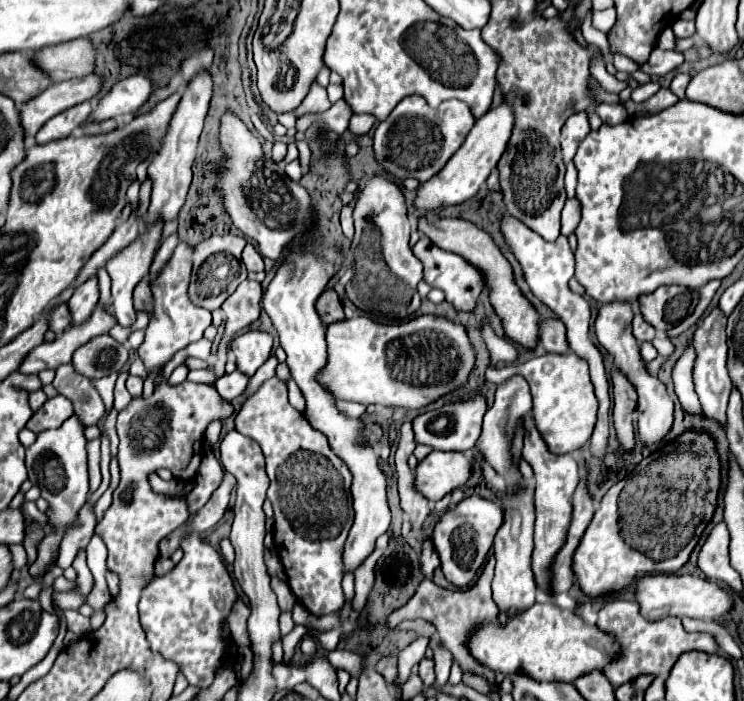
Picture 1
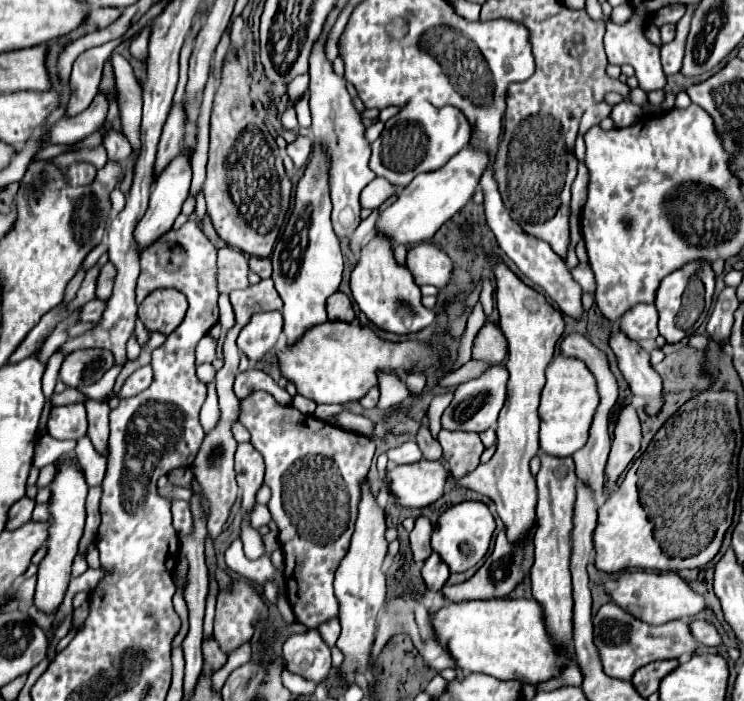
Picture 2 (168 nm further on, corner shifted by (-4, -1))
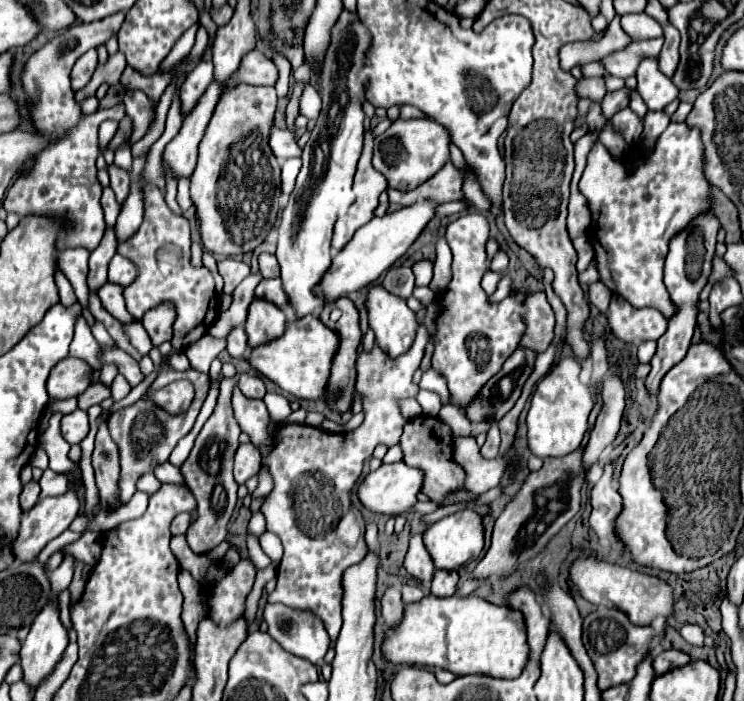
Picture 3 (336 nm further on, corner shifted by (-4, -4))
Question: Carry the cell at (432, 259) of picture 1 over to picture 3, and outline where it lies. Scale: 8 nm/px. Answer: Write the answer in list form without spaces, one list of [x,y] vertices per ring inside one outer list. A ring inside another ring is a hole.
[[[421,259],[413,265],[415,271],[415,285],[429,285],[429,281],[433,279],[433,261],[429,259]]]

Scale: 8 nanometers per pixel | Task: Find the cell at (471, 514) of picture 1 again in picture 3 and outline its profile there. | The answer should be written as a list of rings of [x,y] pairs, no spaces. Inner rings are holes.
[[[457,511],[449,517],[443,517],[441,521],[433,523],[425,533],[423,541],[427,551],[431,553],[431,559],[435,563],[435,569],[445,569],[445,571],[459,571],[461,567],[469,565],[475,561],[485,545],[485,527],[483,527],[483,517],[477,515],[475,511]]]

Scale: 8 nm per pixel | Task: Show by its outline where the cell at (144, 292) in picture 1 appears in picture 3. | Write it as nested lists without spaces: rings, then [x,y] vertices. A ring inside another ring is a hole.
[[[163,301],[163,305],[149,309],[141,319],[141,325],[149,333],[153,345],[161,345],[163,341],[171,341],[173,323],[175,323],[175,309],[171,309],[171,305],[167,305],[165,301]]]

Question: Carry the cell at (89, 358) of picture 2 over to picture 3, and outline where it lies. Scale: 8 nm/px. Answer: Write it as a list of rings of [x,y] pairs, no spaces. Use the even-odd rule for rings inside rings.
[[[67,357],[51,369],[51,375],[47,379],[47,393],[51,399],[69,399],[77,397],[93,383],[91,365],[83,359]]]

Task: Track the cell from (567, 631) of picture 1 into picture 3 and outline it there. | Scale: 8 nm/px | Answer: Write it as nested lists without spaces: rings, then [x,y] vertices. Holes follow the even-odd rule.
[[[423,597],[419,603],[405,605],[405,617],[401,625],[391,631],[383,643],[383,655],[393,663],[427,665],[447,669],[455,675],[487,675],[495,679],[515,679],[523,673],[529,661],[525,617],[517,609],[507,605],[493,605],[479,597]]]

